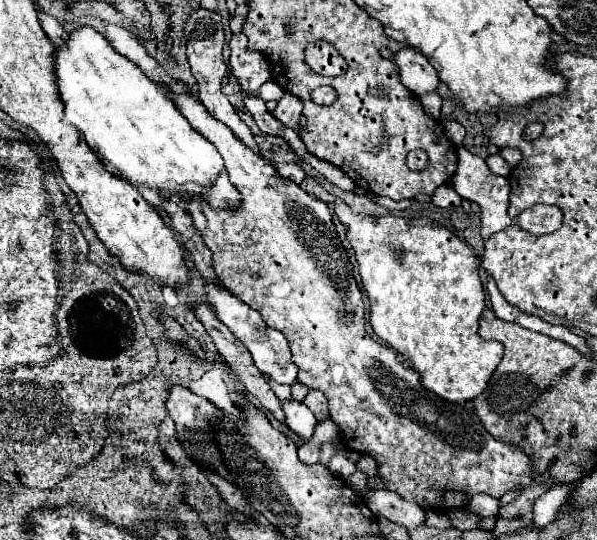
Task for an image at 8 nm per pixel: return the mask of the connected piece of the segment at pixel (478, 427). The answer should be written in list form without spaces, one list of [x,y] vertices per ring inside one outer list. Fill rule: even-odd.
[[[187,90],[185,94],[175,94],[175,96],[171,96],[171,100],[173,100],[175,108],[187,118],[187,122],[189,122],[195,130],[199,130],[201,136],[207,138],[207,140],[217,148],[217,152],[223,156],[225,168],[227,168],[227,172],[229,172],[229,180],[231,180],[231,184],[233,184],[233,186],[239,190],[239,194],[241,194],[239,206],[235,206],[235,208],[231,208],[231,210],[213,208],[211,204],[207,204],[207,198],[195,196],[195,194],[183,194],[183,198],[181,198],[181,204],[185,206],[187,214],[193,218],[195,230],[201,232],[203,242],[205,242],[205,244],[209,246],[209,250],[213,252],[213,268],[215,268],[215,274],[217,274],[217,278],[221,280],[221,284],[223,284],[229,292],[233,292],[233,294],[235,294],[237,298],[241,298],[245,304],[249,304],[251,308],[255,308],[257,312],[261,312],[261,316],[263,316],[263,320],[265,320],[267,326],[271,326],[271,328],[275,328],[275,330],[279,330],[279,332],[285,334],[285,338],[287,338],[287,342],[289,342],[289,348],[291,348],[291,352],[293,352],[293,362],[295,362],[297,368],[299,368],[297,382],[301,382],[301,384],[305,384],[305,386],[309,386],[309,388],[321,390],[321,392],[327,396],[331,420],[341,428],[341,432],[343,432],[343,436],[345,436],[345,438],[343,438],[343,446],[347,446],[347,448],[351,448],[351,450],[355,450],[355,452],[373,456],[373,458],[381,464],[379,474],[381,474],[383,480],[389,482],[389,490],[395,490],[395,492],[401,494],[405,500],[417,500],[419,504],[427,504],[429,508],[435,508],[437,512],[443,512],[443,510],[447,510],[447,508],[465,508],[467,502],[469,502],[469,498],[471,498],[473,494],[479,494],[479,492],[485,492],[485,494],[491,494],[491,496],[495,496],[495,498],[501,498],[505,492],[513,490],[515,486],[527,488],[529,482],[531,482],[531,462],[529,462],[529,458],[527,458],[519,448],[513,448],[511,444],[505,444],[505,442],[501,442],[501,440],[495,440],[495,438],[483,428],[483,424],[479,422],[479,418],[477,418],[475,414],[471,414],[471,412],[465,410],[465,406],[447,402],[447,400],[443,400],[443,398],[431,394],[429,390],[421,388],[419,374],[417,374],[415,370],[411,370],[411,368],[405,368],[401,362],[397,362],[397,352],[395,352],[395,350],[389,350],[387,346],[375,342],[375,340],[367,334],[367,330],[365,330],[363,294],[361,294],[361,290],[359,290],[359,286],[357,286],[357,282],[355,282],[355,278],[353,278],[353,266],[351,266],[351,262],[349,262],[349,254],[347,254],[347,250],[341,246],[341,240],[339,240],[337,230],[335,230],[335,226],[333,226],[333,216],[331,216],[327,204],[321,202],[321,200],[317,200],[315,196],[307,194],[307,192],[305,192],[299,184],[295,184],[293,180],[279,176],[275,162],[273,162],[267,154],[255,154],[253,148],[247,148],[247,144],[243,144],[243,142],[231,132],[231,128],[223,126],[219,120],[215,120],[215,118],[207,112],[207,108],[203,108],[203,102],[201,102],[191,90]]]

